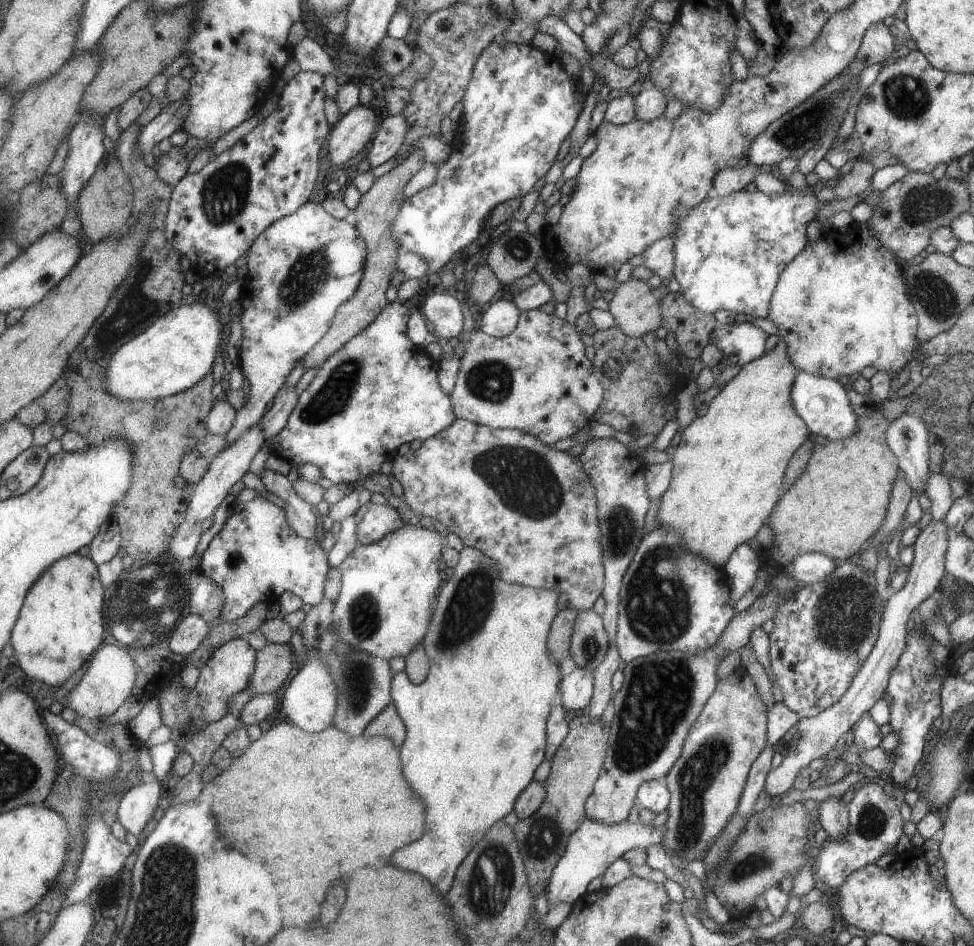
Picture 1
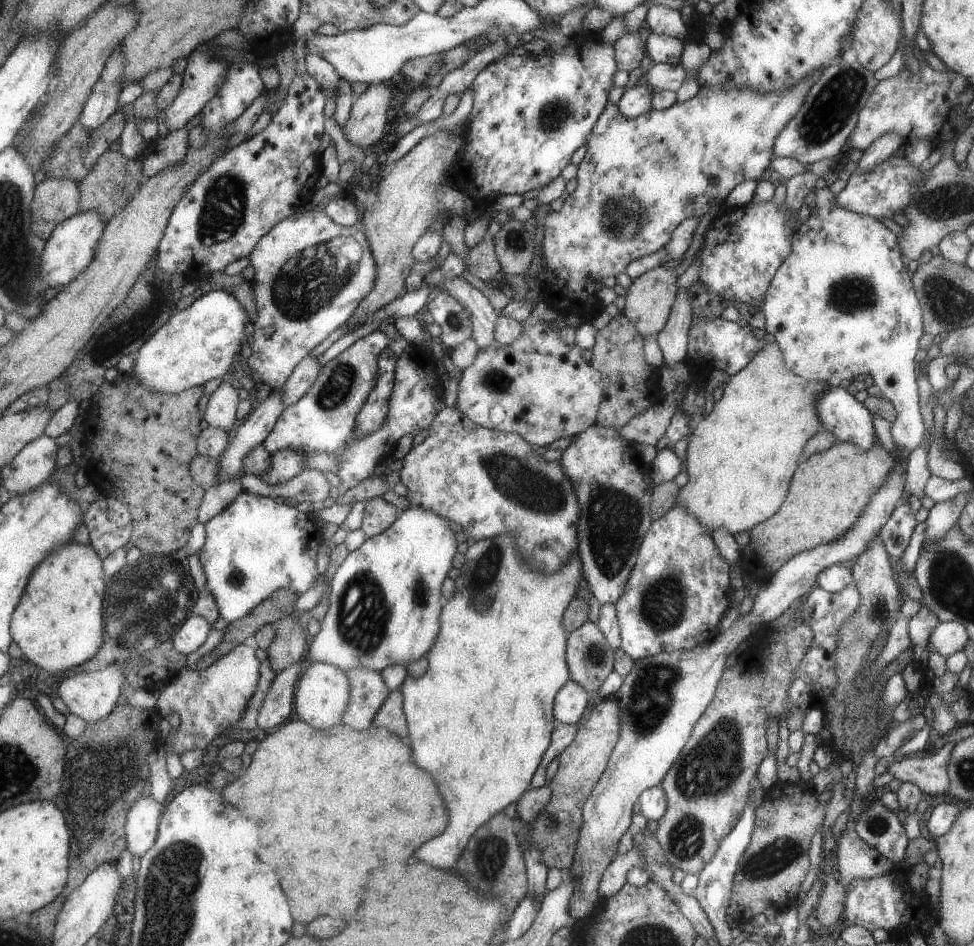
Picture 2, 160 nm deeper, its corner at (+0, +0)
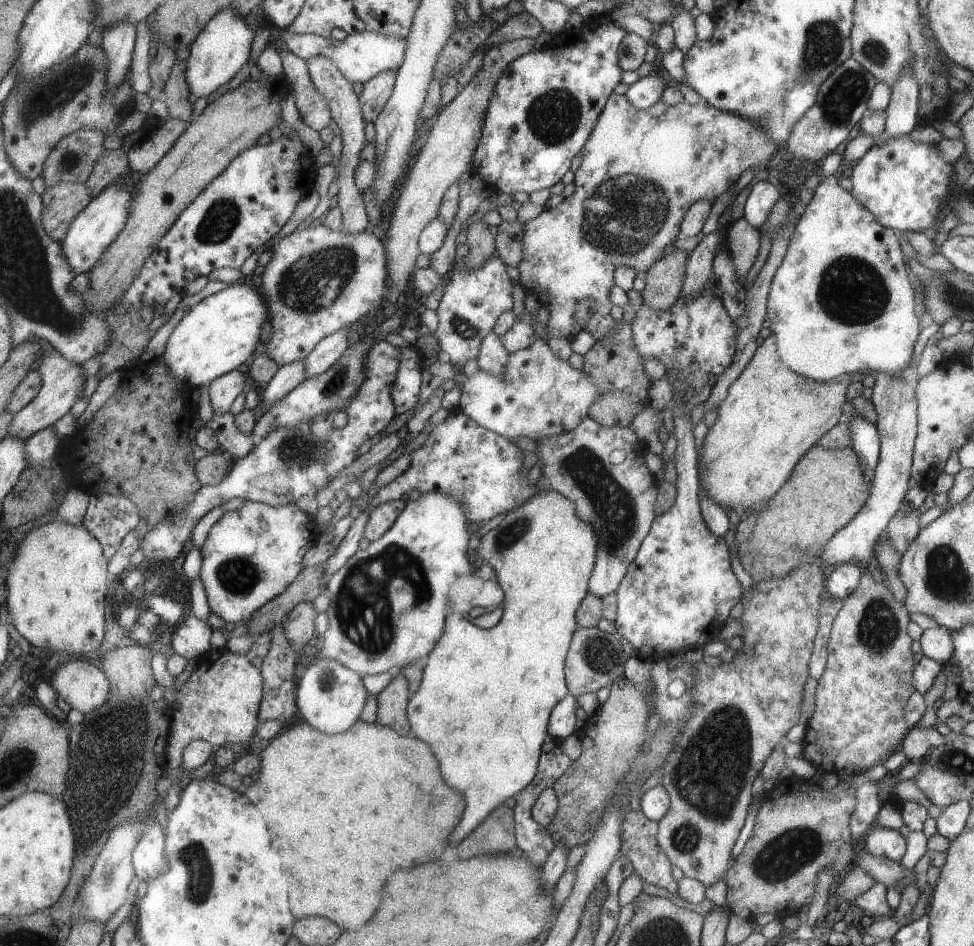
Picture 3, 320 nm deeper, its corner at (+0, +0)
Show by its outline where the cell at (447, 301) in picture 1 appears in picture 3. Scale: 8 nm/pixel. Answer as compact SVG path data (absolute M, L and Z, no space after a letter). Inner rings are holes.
M493 251L478 269L459 269L450 274L448 283L443 288L435 310L438 323L433 334L438 340L440 350L449 356L448 362L455 370L460 370L470 358L476 358L485 335L492 330L499 315L511 311L513 280L507 276L505 267L503 259Z

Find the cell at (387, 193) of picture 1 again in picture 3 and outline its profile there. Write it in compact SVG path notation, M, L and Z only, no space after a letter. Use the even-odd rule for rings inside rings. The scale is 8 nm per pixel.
M520 38L493 45L483 54L481 66L467 84L453 96L453 99L438 112L425 143L415 156L411 167L408 168L405 180L397 186L399 196L395 200L395 208L393 208L386 233L387 240L385 240L389 275L386 300L389 307L401 299L401 290L407 286L407 280L413 270L413 262L418 257L417 236L420 236L425 226L437 217L443 192L458 180L460 174L474 166L472 156L479 144L485 111L500 74L512 60L531 52L533 43L532 38Z

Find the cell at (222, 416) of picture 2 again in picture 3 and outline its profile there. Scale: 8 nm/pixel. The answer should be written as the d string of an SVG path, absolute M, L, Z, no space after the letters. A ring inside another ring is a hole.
M232 370L209 384L209 396L215 411L219 414L231 410L235 398L247 390L247 375Z

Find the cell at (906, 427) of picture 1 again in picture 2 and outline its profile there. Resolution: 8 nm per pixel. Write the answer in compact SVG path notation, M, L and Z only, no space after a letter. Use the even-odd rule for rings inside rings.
M828 186L817 189L814 191L814 195L813 212L810 213L805 222L797 225L796 232L792 234L790 253L784 258L780 268L776 270L776 274L764 294L764 300L760 302L760 311L763 312L763 318L765 319L765 327L762 332L767 332L767 334L773 336L783 354L785 366L794 375L800 375L801 378L809 381L827 381L829 386L837 386L843 378L851 378L859 376L859 374L861 376L871 376L872 384L879 388L882 398L892 404L896 414L890 425L892 440L899 450L909 453L910 450L916 449L916 446L924 440L927 430L924 426L923 416L920 414L920 406L917 406L917 387L919 384L915 384L915 370L913 370L915 368L915 362L913 362L915 354L921 354L917 350L917 340L923 334L924 330L921 330L921 324L924 324L924 322L921 322L922 310L919 308L920 302L917 302L919 296L916 295L915 287L911 286L912 278L909 278L909 272L907 272L907 268L901 260L901 254L899 254L899 240L879 219L869 215L857 214L840 207L836 203L836 196L829 191Z

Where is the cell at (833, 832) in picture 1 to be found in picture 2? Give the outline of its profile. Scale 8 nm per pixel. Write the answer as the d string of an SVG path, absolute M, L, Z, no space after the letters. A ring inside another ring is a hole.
M854 830L841 831L833 841L839 880L845 885L854 879L872 879L892 870L890 862L865 844Z

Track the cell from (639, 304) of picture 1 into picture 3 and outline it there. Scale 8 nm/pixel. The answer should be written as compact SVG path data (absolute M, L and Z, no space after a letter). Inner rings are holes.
M673 249L649 266L642 275L645 284L640 292L643 305L665 310L676 302L676 298L683 292L688 254L683 249Z

